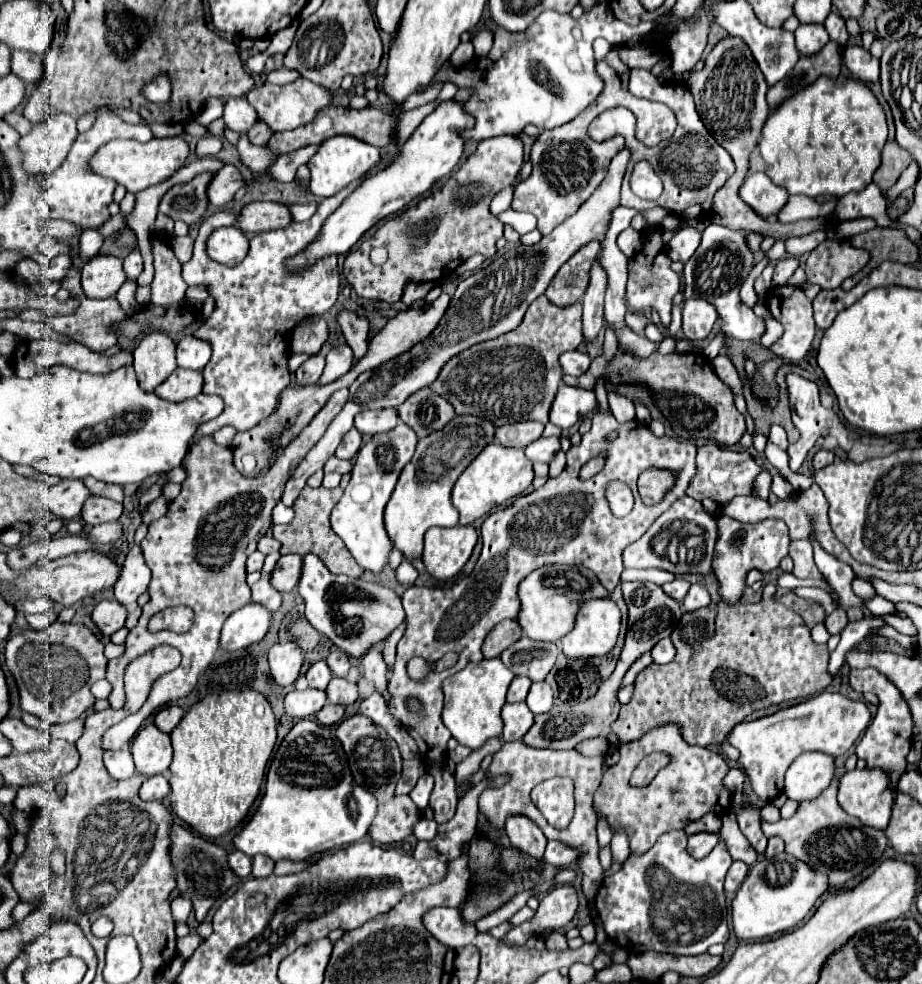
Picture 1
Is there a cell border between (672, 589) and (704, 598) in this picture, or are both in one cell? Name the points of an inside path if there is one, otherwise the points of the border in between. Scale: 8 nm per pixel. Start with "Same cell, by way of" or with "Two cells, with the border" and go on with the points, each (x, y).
Two cells, with the border (681, 604), (684, 600), (684, 597), (687, 597), (691, 585)

